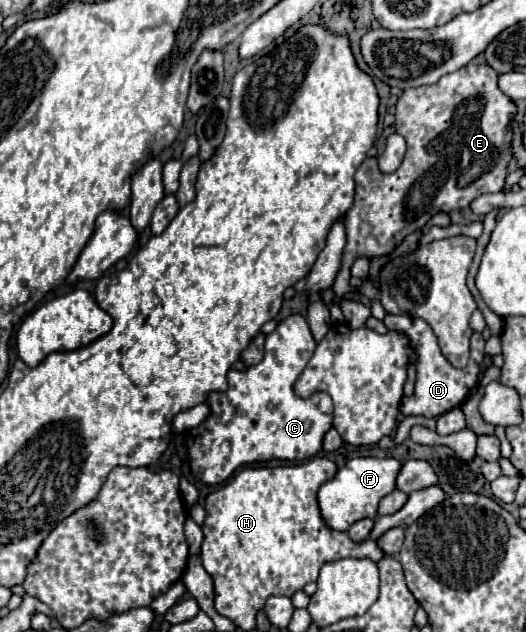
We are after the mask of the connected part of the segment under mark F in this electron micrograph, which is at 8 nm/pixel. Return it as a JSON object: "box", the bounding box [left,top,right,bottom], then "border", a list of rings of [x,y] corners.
{"box":[319,457,403,531],"border":[[[355,457],[345,463],[343,469],[337,471],[333,481],[327,481],[319,489],[319,509],[325,519],[325,523],[331,529],[337,531],[347,531],[355,521],[371,517],[377,517],[377,507],[379,501],[389,495],[395,489],[397,475],[401,471],[403,463],[393,457]]]}

